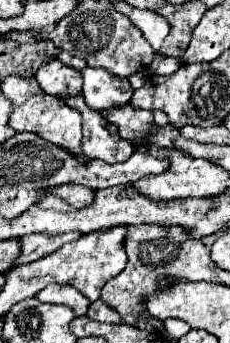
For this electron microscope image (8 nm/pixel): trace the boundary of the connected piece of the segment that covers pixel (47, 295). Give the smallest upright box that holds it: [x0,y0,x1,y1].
[36,284,90,316]

